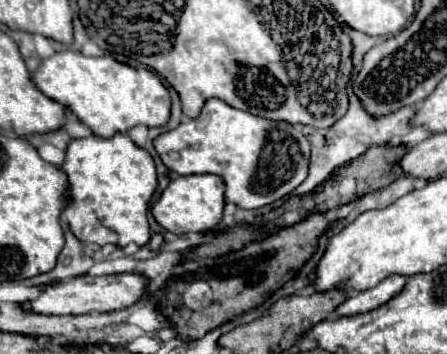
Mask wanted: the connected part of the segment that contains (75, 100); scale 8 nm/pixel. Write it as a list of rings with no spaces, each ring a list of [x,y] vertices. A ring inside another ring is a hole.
[[[59,51],[41,61],[41,67],[37,69],[37,73],[33,73],[33,81],[47,97],[63,103],[99,137],[113,137],[115,133],[127,133],[137,125],[163,127],[171,117],[171,95],[167,87],[161,83],[161,79],[147,67],[143,69],[141,75],[135,67],[119,63],[113,57],[87,57],[75,51]]]

